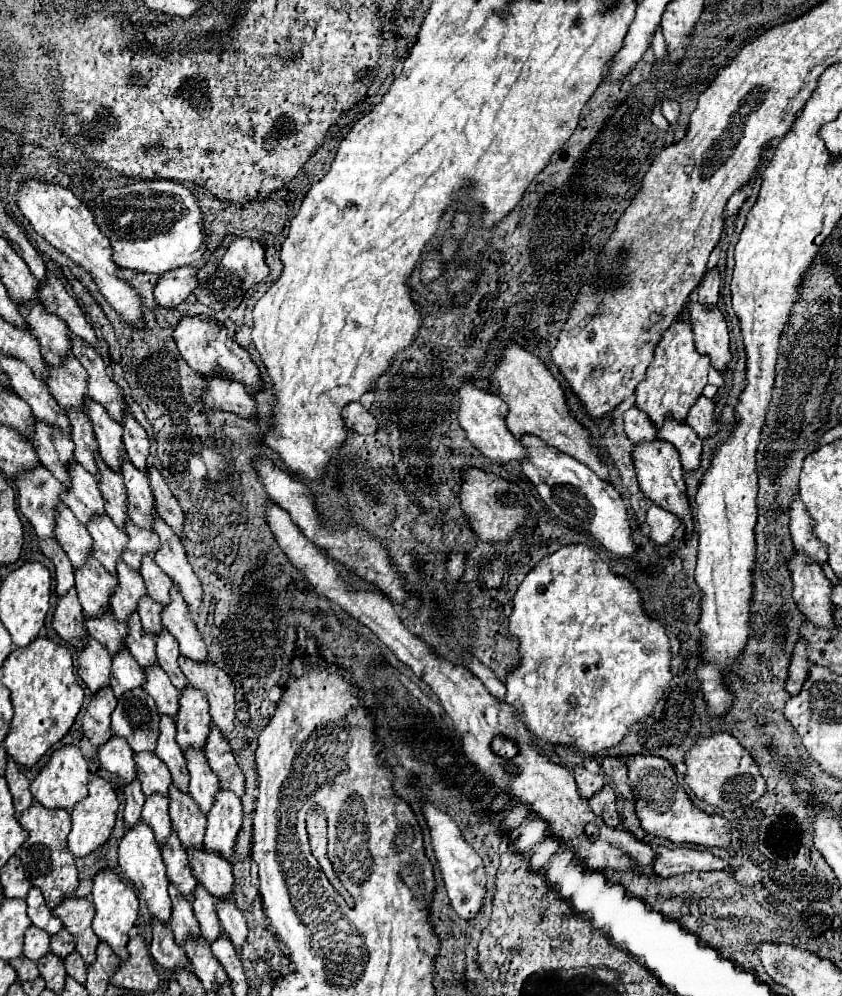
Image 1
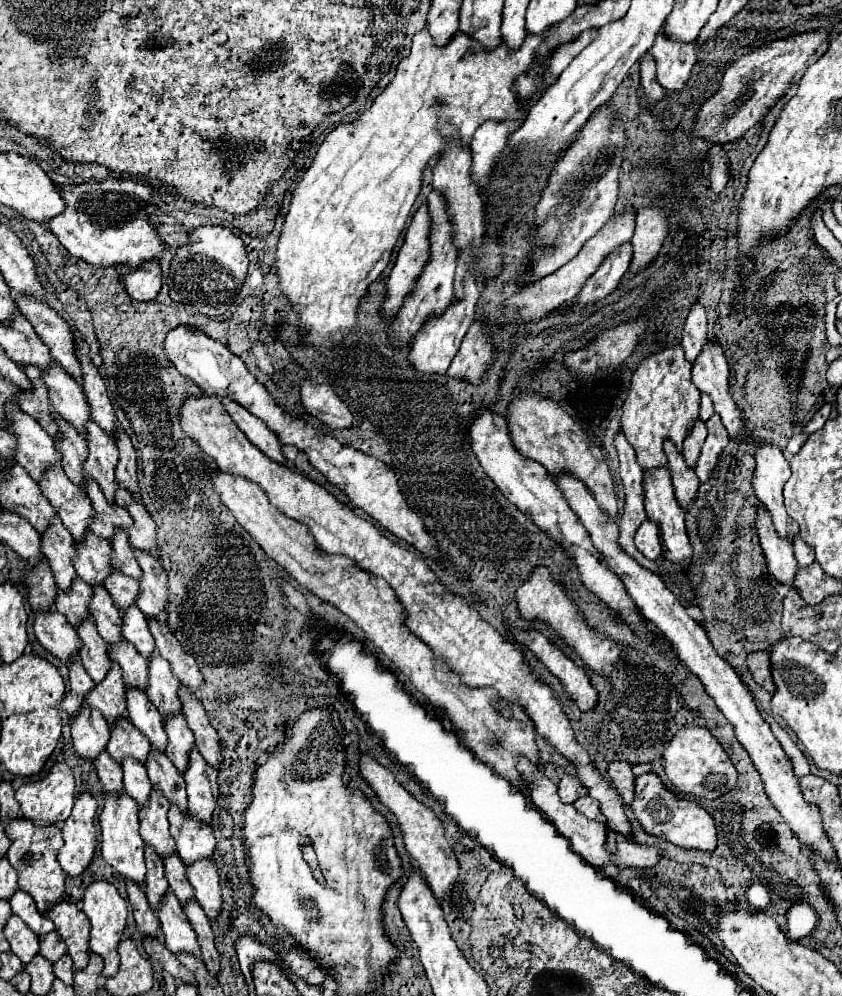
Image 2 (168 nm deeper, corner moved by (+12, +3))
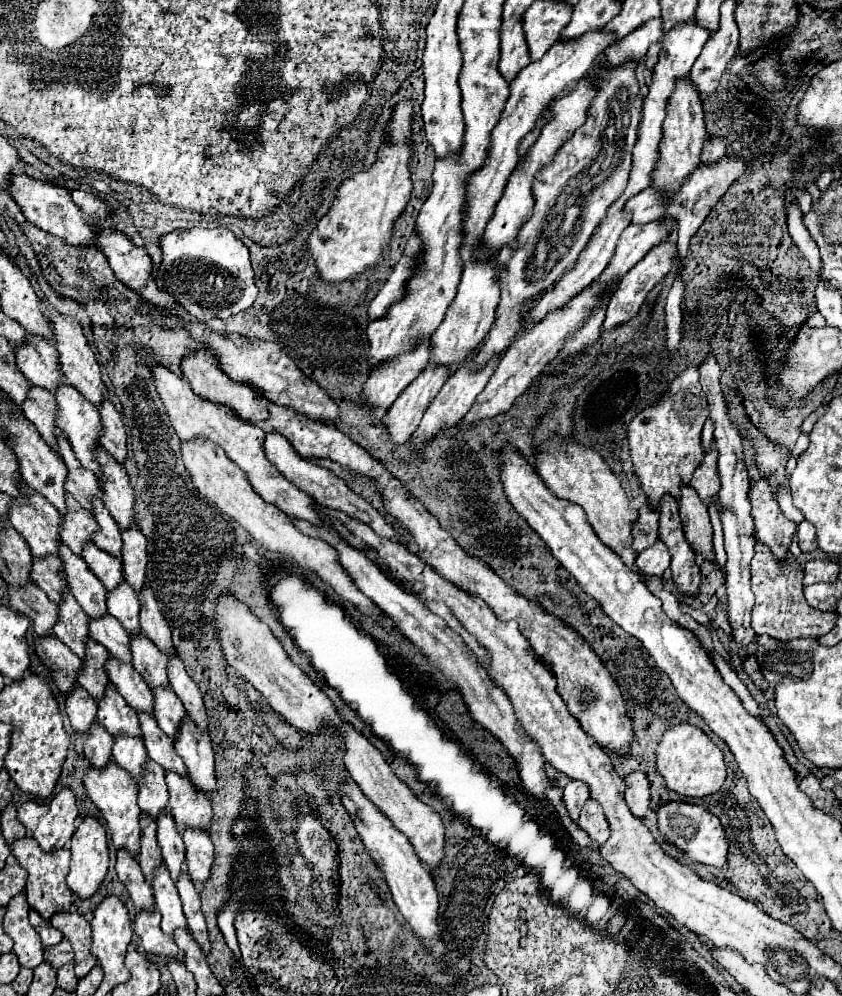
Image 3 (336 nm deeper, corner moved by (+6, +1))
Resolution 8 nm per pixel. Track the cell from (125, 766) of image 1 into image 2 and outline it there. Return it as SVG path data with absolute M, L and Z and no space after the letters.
M83 705L77 711L77 715L69 721L69 725L71 725L71 739L75 745L75 751L81 757L95 759L99 751L107 747L109 725L99 711L93 711L87 705Z

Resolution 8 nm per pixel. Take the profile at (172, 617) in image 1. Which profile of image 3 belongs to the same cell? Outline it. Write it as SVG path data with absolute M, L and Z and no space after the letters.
M137 527L121 529L123 533L123 573L127 577L127 583L135 589L135 593L141 593L143 585L147 585L147 539Z

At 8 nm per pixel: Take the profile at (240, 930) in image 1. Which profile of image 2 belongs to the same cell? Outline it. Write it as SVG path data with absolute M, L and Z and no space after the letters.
M199 859L191 863L187 867L187 879L207 917L217 917L221 909L221 885L213 859Z

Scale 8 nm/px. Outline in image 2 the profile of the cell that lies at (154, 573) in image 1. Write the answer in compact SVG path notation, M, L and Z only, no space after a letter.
M117 527L117 531L113 533L113 539L111 539L111 547L113 547L113 553L111 553L111 565L133 577L133 579L139 579L141 577L141 569L137 567L137 561L133 559L133 549L129 547L129 541L127 541L127 531Z

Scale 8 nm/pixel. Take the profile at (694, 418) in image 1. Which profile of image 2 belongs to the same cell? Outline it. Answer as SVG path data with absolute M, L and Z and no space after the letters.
M697 419L693 431L689 433L689 439L685 439L683 457L685 457L687 467L693 467L693 469L697 467L697 459L699 459L703 443L705 443L705 437L707 437L707 427L705 427L705 423L701 423L701 419Z

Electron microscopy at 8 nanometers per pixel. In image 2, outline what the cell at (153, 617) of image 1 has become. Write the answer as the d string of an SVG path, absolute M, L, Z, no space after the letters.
M111 571L109 577L105 579L105 589L111 595L113 603L121 607L129 607L129 603L135 603L137 599L137 581L133 577L123 575L121 571Z

